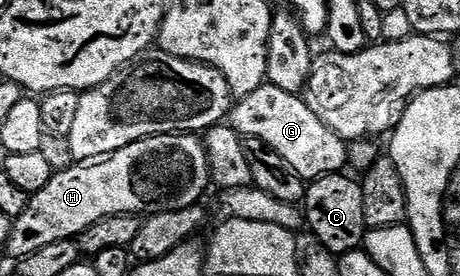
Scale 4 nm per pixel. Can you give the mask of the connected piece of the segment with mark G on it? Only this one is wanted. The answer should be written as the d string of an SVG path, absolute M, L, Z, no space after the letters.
M263 84L252 92L252 96L237 99L228 115L228 122L243 139L263 142L304 179L341 174L347 169L348 143L336 136L336 132L332 132L332 128L328 128L312 108L308 108L305 97L284 92L284 88Z

